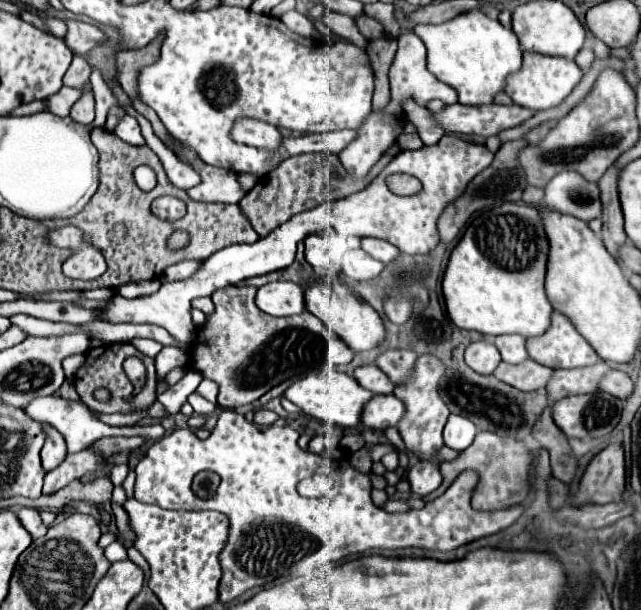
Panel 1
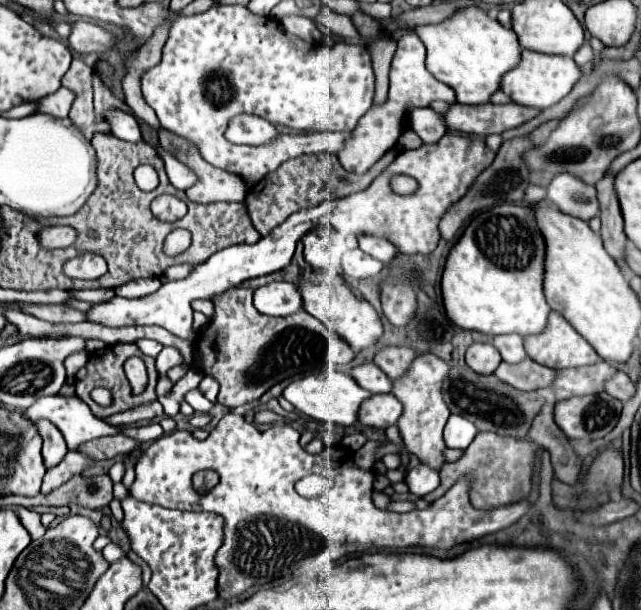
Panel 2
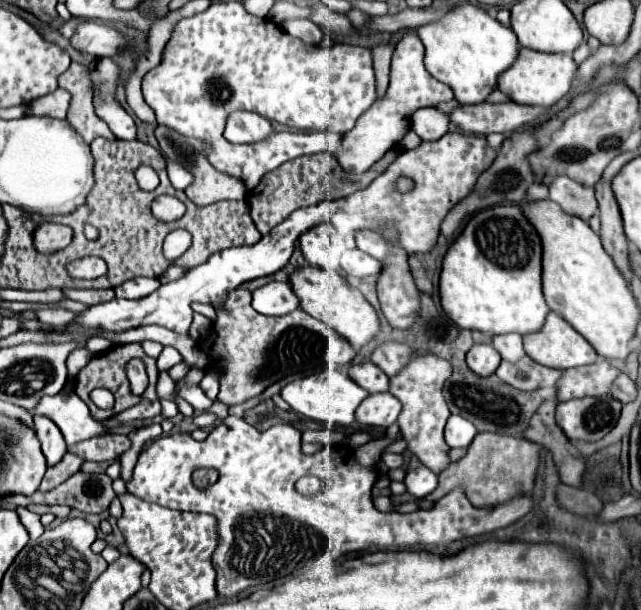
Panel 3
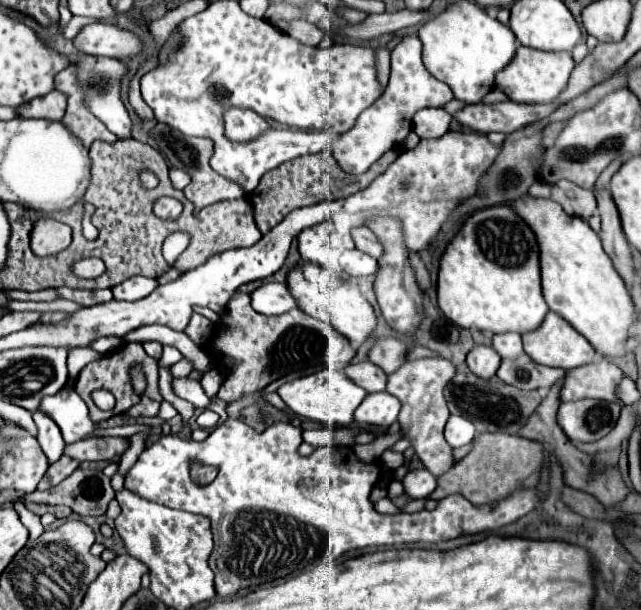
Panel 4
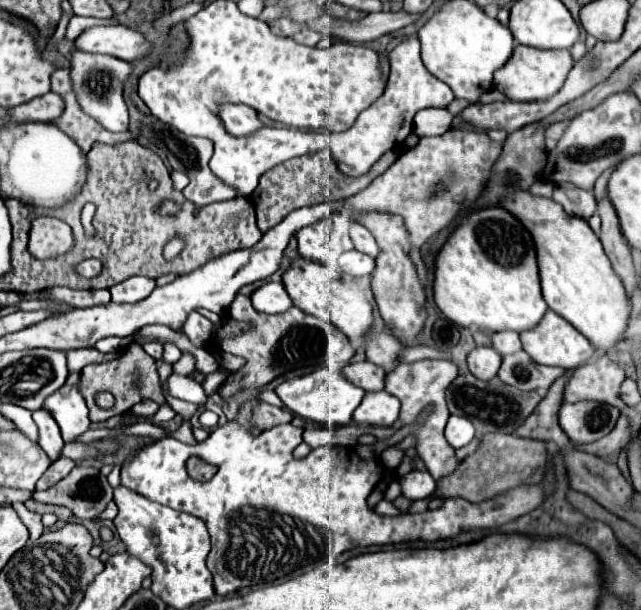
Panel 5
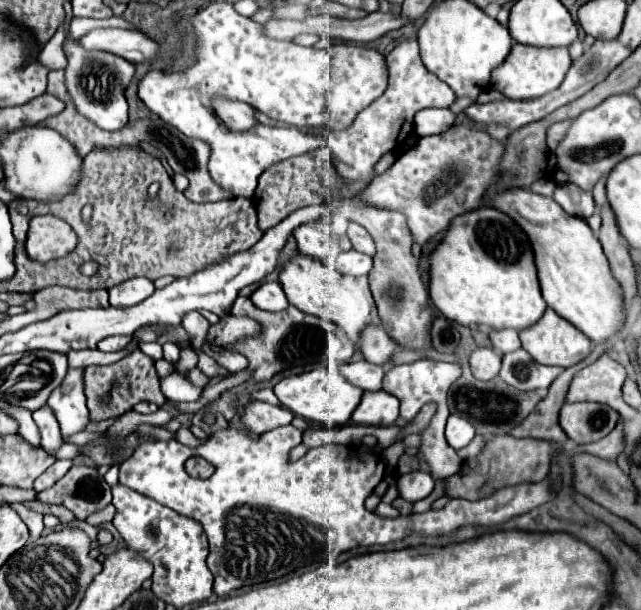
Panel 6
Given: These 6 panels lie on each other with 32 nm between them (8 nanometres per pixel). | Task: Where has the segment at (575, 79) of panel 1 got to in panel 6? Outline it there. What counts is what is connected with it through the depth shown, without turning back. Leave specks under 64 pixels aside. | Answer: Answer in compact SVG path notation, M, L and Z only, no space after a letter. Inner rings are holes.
M514 44L510 54L506 56L504 64L496 66L492 70L492 88L502 92L506 98L512 100L530 100L530 98L538 98L544 96L552 90L556 90L568 68L570 68L572 60L568 54L568 48L536 48L536 46L526 46L526 44Z

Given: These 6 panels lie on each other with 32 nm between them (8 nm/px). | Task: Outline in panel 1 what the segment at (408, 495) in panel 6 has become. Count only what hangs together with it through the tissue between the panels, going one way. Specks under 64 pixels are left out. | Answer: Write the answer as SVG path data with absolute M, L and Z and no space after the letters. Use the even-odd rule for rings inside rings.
M418 462L416 466L410 468L408 482L410 482L410 490L414 494L426 496L440 486L442 476L440 476L438 466L434 466L432 462Z

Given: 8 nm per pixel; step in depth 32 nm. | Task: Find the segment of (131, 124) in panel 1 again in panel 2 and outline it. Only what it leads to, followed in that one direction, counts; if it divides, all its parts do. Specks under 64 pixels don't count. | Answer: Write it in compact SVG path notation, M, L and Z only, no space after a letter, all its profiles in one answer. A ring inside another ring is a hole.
M110 110L106 114L106 120L110 122L110 130L116 138L128 140L128 142L140 142L142 140L136 118L126 114L124 110Z

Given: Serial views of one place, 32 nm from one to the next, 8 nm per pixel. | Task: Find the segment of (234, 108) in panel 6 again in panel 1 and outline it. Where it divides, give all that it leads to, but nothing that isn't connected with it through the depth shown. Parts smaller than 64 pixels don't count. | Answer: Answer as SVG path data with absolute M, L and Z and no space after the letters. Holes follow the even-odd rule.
M256 118L236 120L230 136L232 136L232 140L236 140L240 144L250 144L250 146L268 148L268 150L276 150L282 140L282 134L278 132L276 126L256 120Z

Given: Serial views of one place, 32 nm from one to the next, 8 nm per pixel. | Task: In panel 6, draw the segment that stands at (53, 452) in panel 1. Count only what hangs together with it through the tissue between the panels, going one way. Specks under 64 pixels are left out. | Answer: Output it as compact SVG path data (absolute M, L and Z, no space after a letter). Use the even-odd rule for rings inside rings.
M44 406L40 410L34 410L32 418L34 418L34 422L40 428L44 450L54 452L56 448L60 448L62 446L62 434L60 434L60 426L58 426L58 420L56 420L52 408Z

